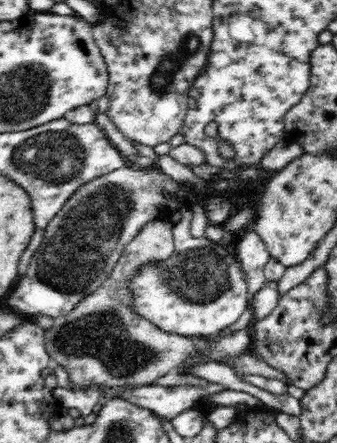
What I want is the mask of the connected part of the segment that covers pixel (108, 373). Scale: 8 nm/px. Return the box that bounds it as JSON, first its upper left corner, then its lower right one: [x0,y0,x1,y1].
[45,219,195,392]

